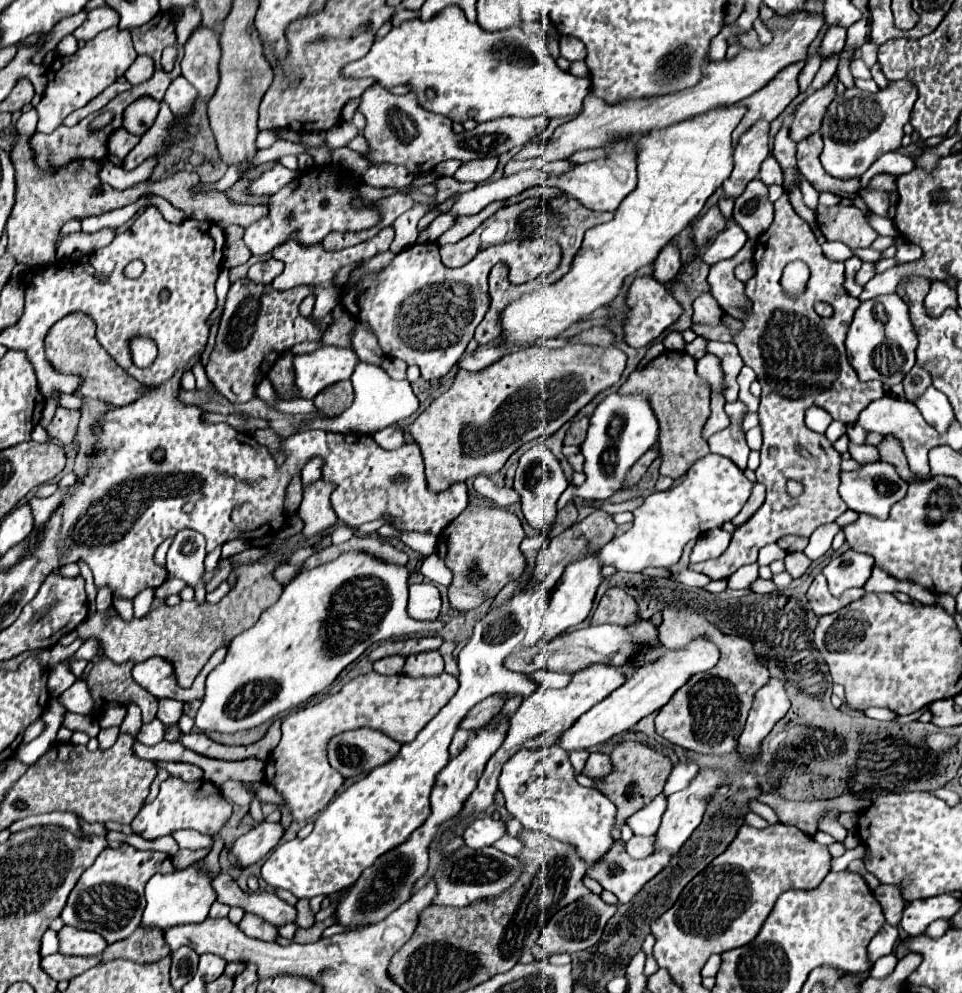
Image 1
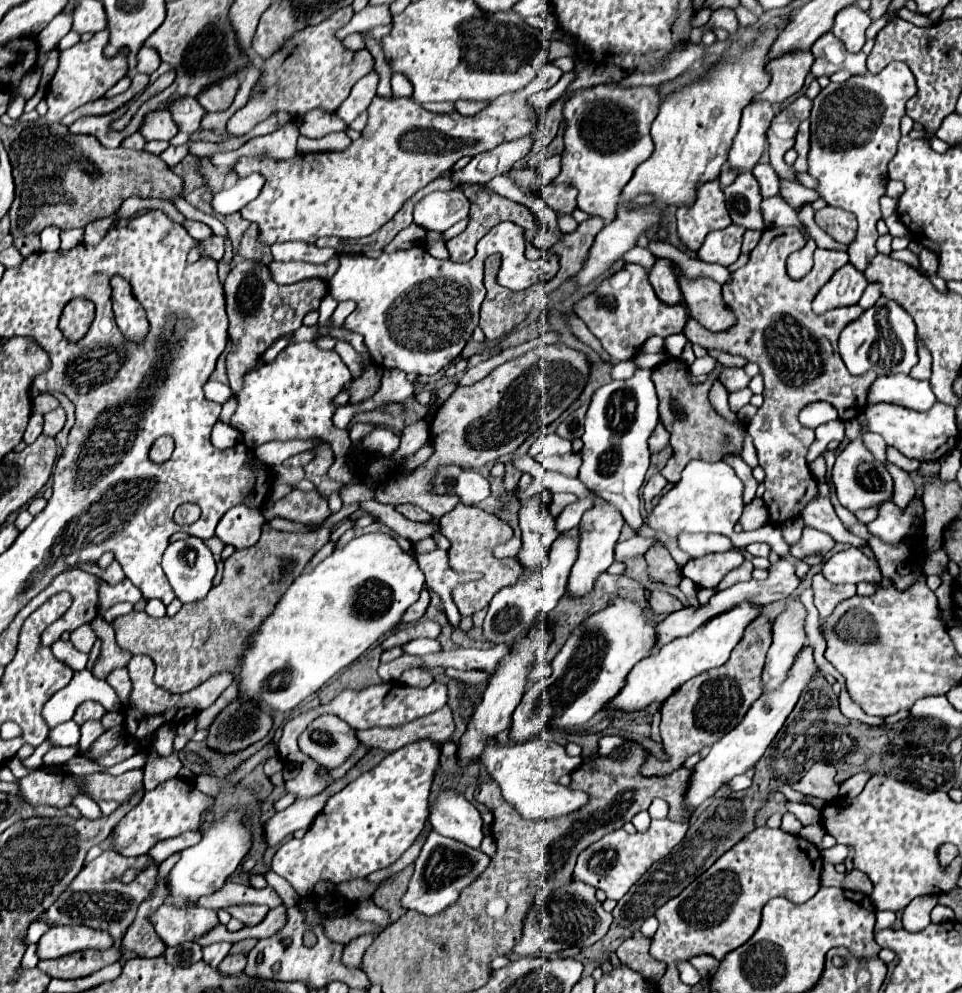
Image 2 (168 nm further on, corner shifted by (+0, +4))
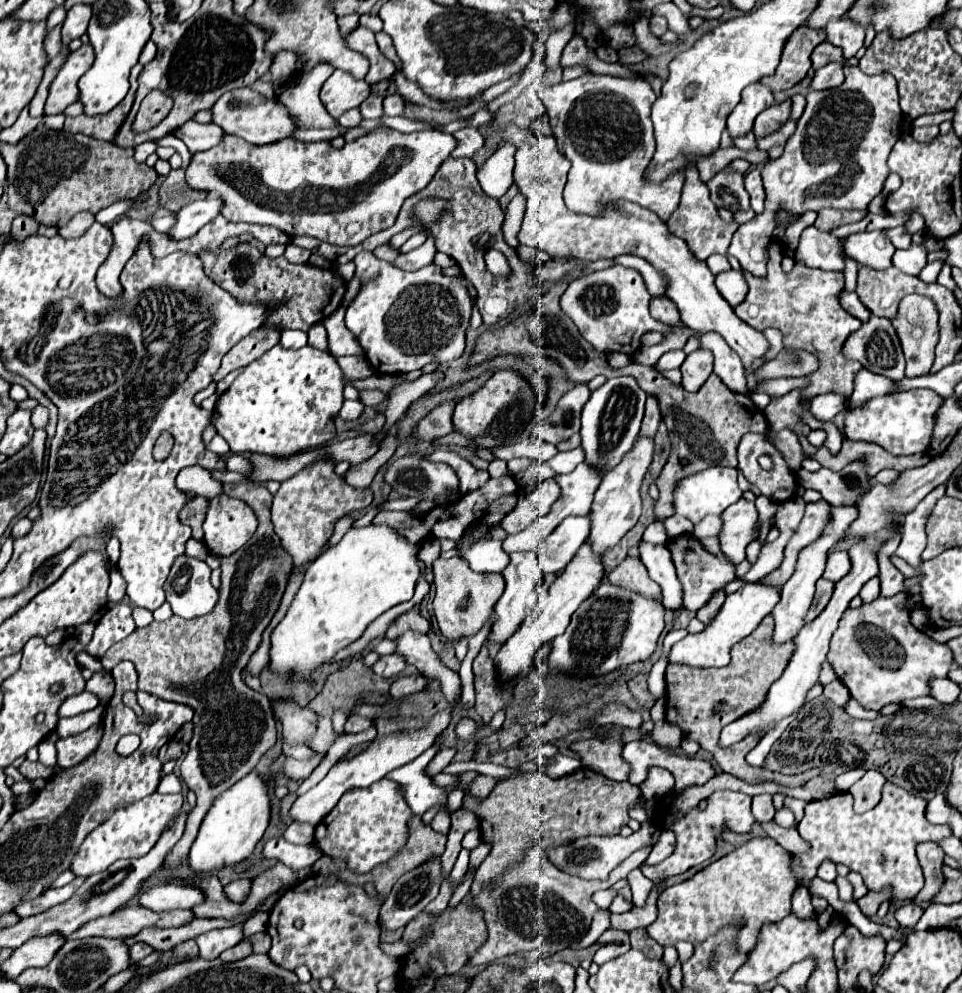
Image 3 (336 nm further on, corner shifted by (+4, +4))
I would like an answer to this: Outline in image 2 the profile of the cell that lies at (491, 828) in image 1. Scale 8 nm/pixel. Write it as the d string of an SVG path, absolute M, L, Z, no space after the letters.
M443 792L431 808L429 820L435 832L455 838L467 846L477 848L483 840L483 818L479 810L457 792Z

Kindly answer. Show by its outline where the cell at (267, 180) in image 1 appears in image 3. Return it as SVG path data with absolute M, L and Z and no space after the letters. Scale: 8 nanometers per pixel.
M205 198L205 200L189 202L179 212L175 212L175 224L165 234L171 240L191 238L199 228L211 222L219 212L221 212L219 198Z

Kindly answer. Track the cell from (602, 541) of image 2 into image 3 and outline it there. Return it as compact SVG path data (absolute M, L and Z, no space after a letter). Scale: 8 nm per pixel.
M639 436L637 444L633 444L633 448L629 450L629 456L625 456L625 460L621 460L621 464L617 468L607 472L601 486L597 488L595 500L593 500L591 512L589 512L589 518L591 518L589 540L591 540L595 552L605 554L609 548L613 548L613 544L617 544L637 524L637 520L641 516L639 488L641 488L643 478L653 460L653 448L655 448L653 438Z

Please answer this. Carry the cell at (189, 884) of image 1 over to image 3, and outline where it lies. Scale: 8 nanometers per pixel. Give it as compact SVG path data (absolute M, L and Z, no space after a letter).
M251 772L249 776L233 784L233 788L217 796L217 800L213 800L209 812L205 814L205 820L201 822L197 840L193 842L189 852L189 864L193 872L205 874L223 866L235 866L237 862L245 860L267 830L269 818L271 800L267 794L267 784L263 778L257 776L257 772Z

